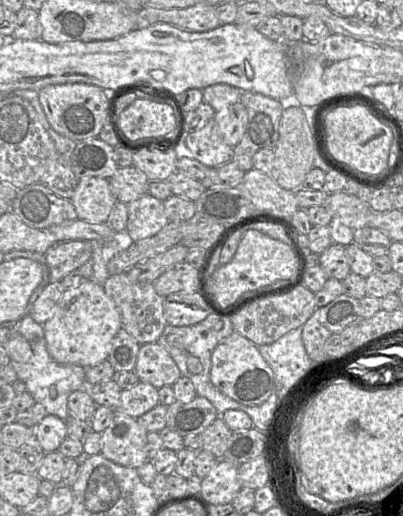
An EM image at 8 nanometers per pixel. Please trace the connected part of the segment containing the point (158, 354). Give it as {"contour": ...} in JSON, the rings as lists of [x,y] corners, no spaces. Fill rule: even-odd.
{"contour":[[[158,342],[140,346],[134,372],[141,382],[157,389],[173,385],[182,376],[171,355]]]}

